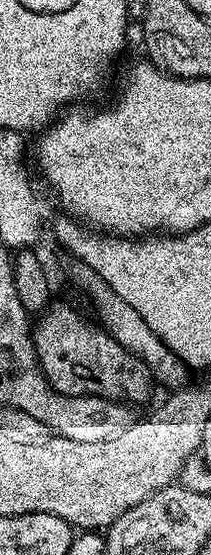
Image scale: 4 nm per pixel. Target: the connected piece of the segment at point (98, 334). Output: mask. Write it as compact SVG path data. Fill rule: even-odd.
M52 302L38 316L39 323L37 319L33 327L35 353L50 387L54 391L60 391L62 395L96 395L106 399L117 399L120 403L128 405L145 402L151 395L152 368L132 351L125 349L112 335L107 334L102 326L96 325L94 322L91 324L89 320L82 319L69 304L54 303Z

